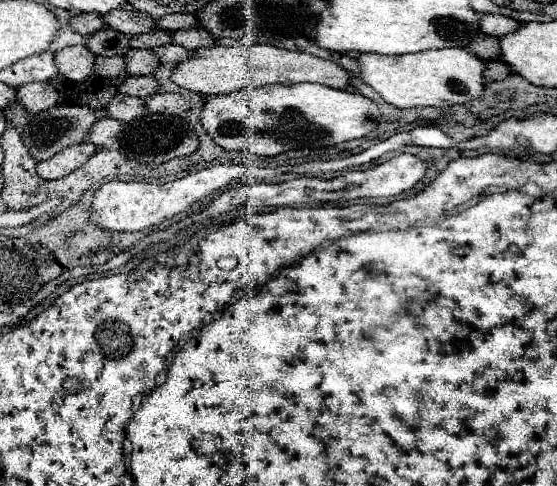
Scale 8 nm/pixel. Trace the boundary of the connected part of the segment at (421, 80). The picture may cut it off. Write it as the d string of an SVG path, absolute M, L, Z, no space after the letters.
M435 48L419 54L381 56L381 54L359 54L357 58L361 72L359 78L381 94L381 98L395 108L417 108L417 106L453 106L465 104L479 98L483 90L483 68L485 64L461 48Z

